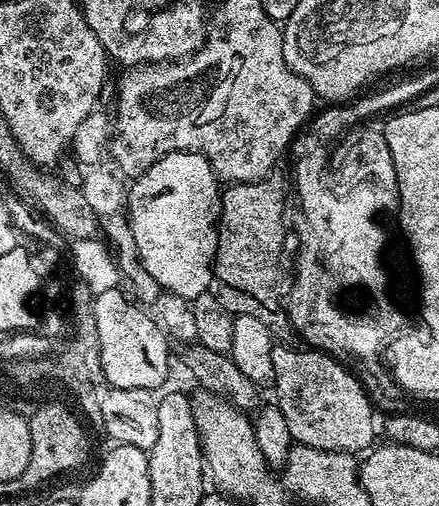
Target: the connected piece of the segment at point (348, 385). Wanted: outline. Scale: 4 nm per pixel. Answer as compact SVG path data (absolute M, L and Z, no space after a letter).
M276 346L273 350L273 381L276 386L274 400L279 404L282 414L286 414L286 426L290 426L293 441L331 452L360 454L371 449L376 432L378 436L378 416L361 381L341 361L319 350L302 351L299 347L283 346Z

